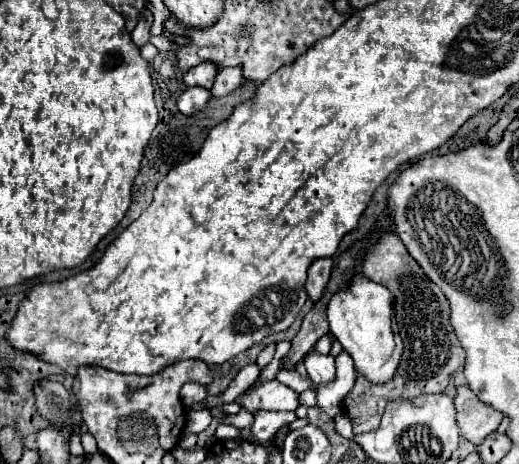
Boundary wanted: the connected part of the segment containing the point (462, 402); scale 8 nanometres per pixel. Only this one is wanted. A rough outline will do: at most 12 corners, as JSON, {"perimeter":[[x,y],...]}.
{"perimeter":[[468,386],[454,404],[462,436],[478,446],[502,422]]}

